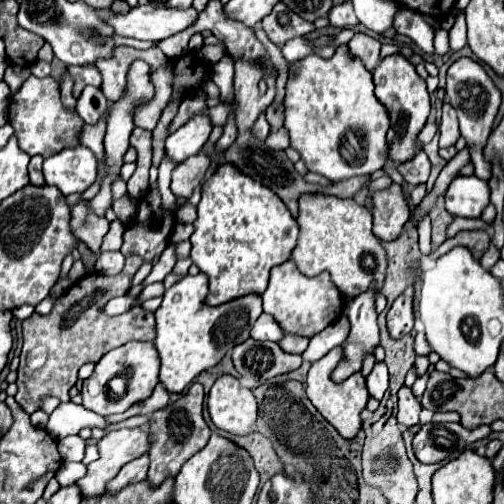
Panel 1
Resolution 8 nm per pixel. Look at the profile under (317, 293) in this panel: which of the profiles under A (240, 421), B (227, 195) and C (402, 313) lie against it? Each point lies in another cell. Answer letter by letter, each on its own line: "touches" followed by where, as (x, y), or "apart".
A: apart
B: touches (269, 274)
C: apart

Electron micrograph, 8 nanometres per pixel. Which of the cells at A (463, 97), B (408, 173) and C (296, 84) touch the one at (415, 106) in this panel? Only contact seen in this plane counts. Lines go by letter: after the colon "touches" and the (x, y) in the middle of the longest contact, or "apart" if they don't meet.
A: apart
B: touches (410, 159)
C: touches (385, 113)

